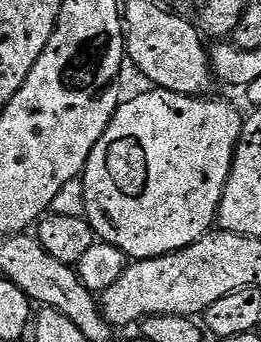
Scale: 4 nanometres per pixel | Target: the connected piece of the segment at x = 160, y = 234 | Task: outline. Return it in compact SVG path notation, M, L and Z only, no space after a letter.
M151 88L151 93L142 93L139 97L123 100L119 104L116 115L110 120L110 125L104 131L100 143L90 153L90 158L82 171L80 180L84 183L84 203L86 204L86 220L94 228L94 236L99 241L112 243L112 247L120 247L120 251L126 253L127 258L134 261L143 261L159 257L165 253L175 253L192 243L196 243L201 237L206 236L215 228L218 220L218 208L220 199L226 190L226 184L230 178L230 169L234 165L234 152L238 146L238 140L242 134L243 114L238 114L234 105L226 101L201 101L198 95L173 93L167 89Z

